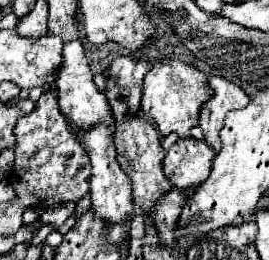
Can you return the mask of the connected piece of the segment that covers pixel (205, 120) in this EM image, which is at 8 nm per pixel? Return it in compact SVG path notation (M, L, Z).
M207 75L207 83L211 87L211 99L203 103L201 115L199 115L199 127L203 129L205 141L219 151L221 141L219 141L219 131L223 127L223 119L231 109L241 109L249 103L249 97L243 93L241 87L233 85L225 77L217 75Z

